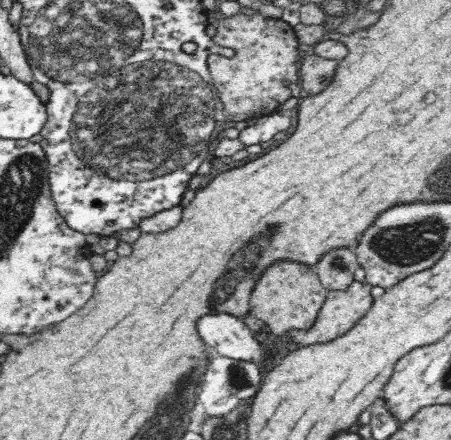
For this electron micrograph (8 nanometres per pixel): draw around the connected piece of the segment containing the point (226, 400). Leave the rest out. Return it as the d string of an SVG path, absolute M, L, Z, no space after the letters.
M223 356L214 358L208 365L199 391L200 402L206 411L206 418L218 417L221 419L241 406L242 400L250 402L263 384L264 372L265 370L260 366L250 362L233 361Z

